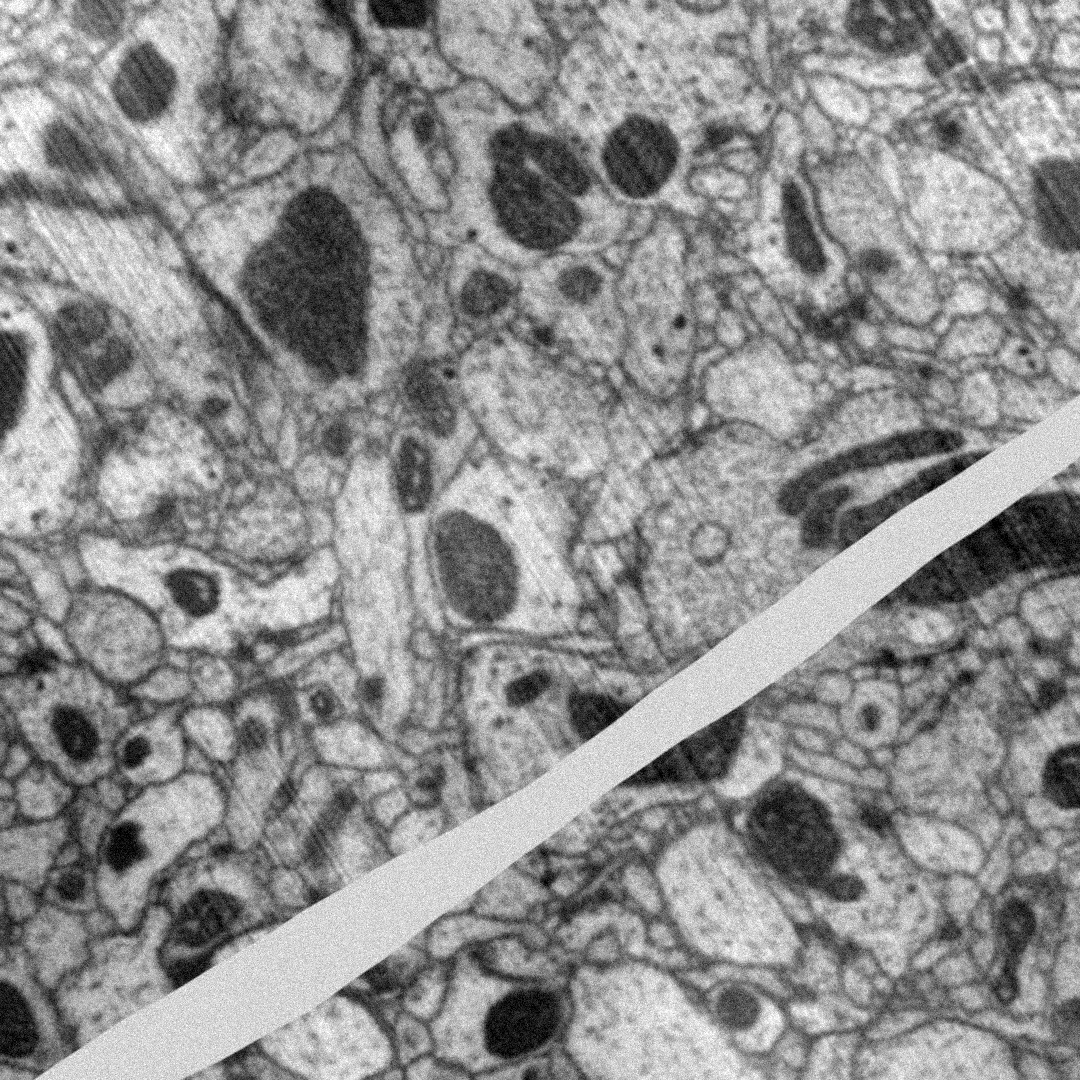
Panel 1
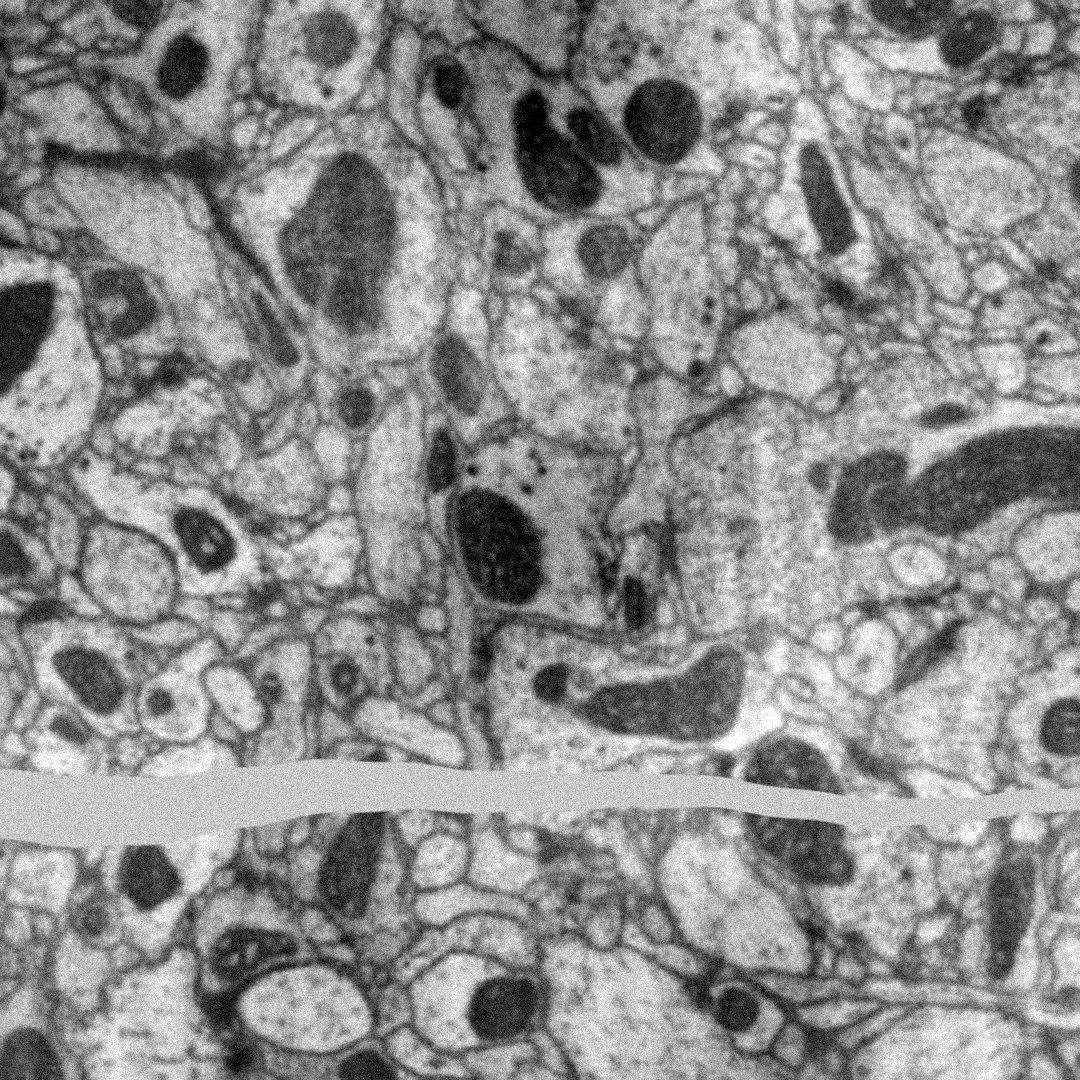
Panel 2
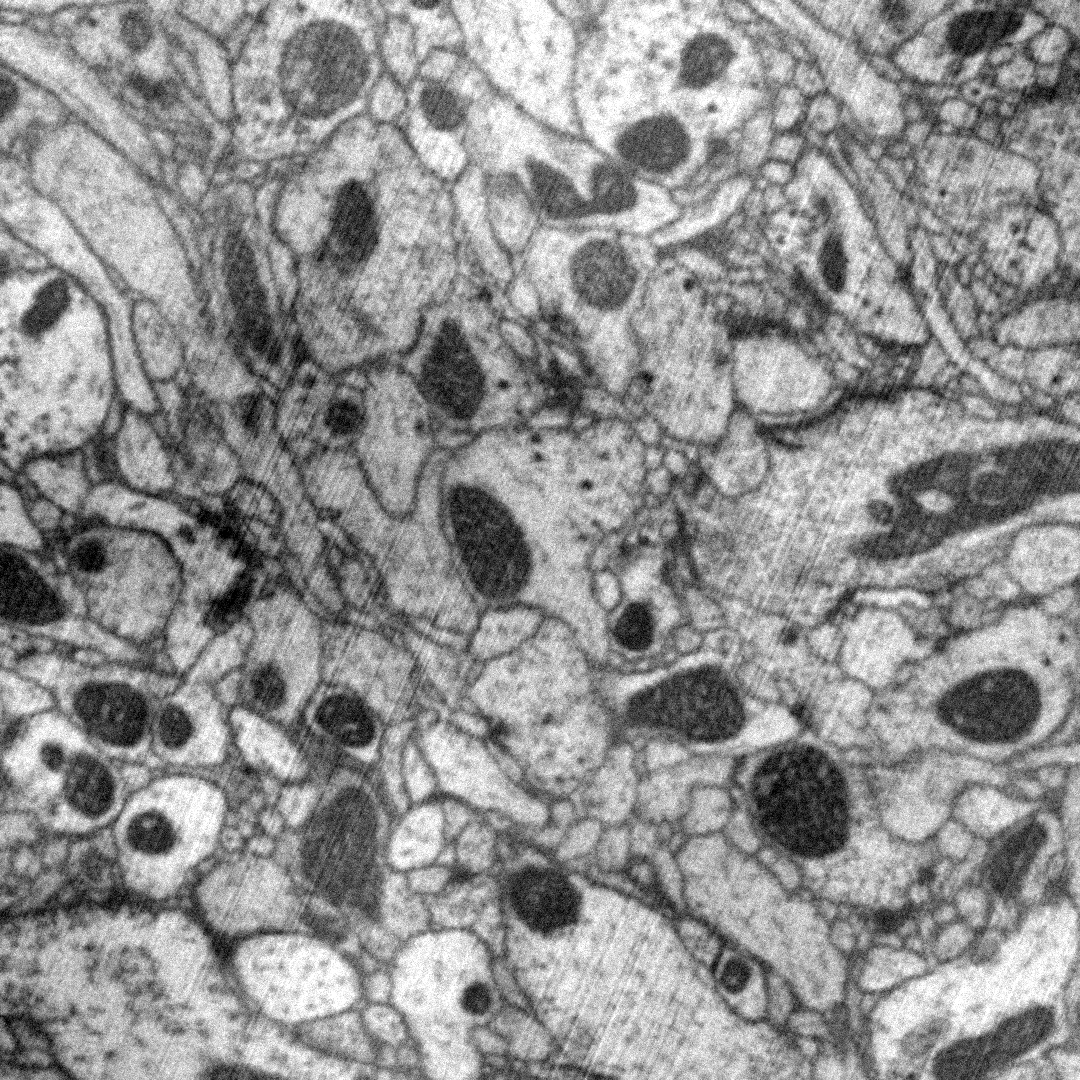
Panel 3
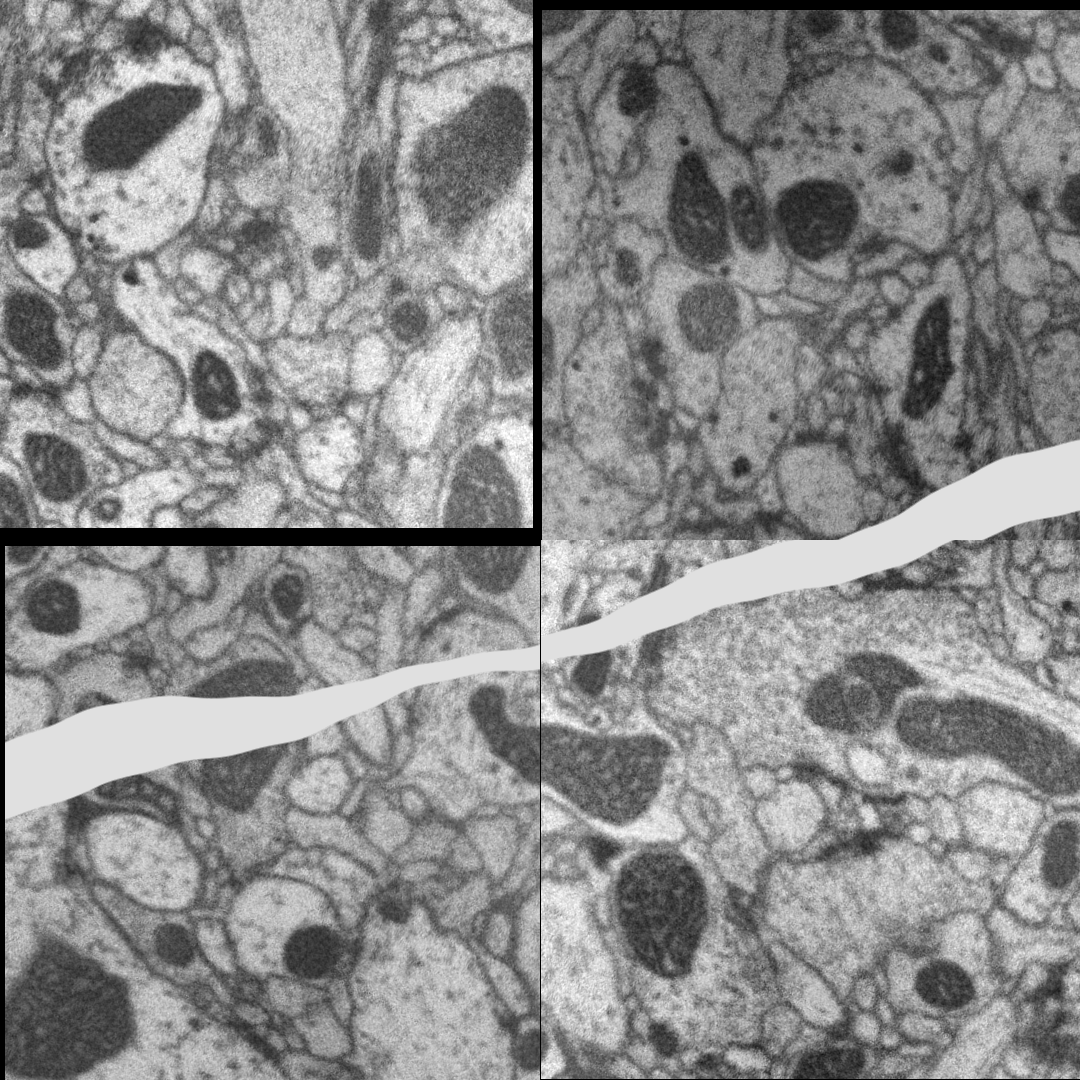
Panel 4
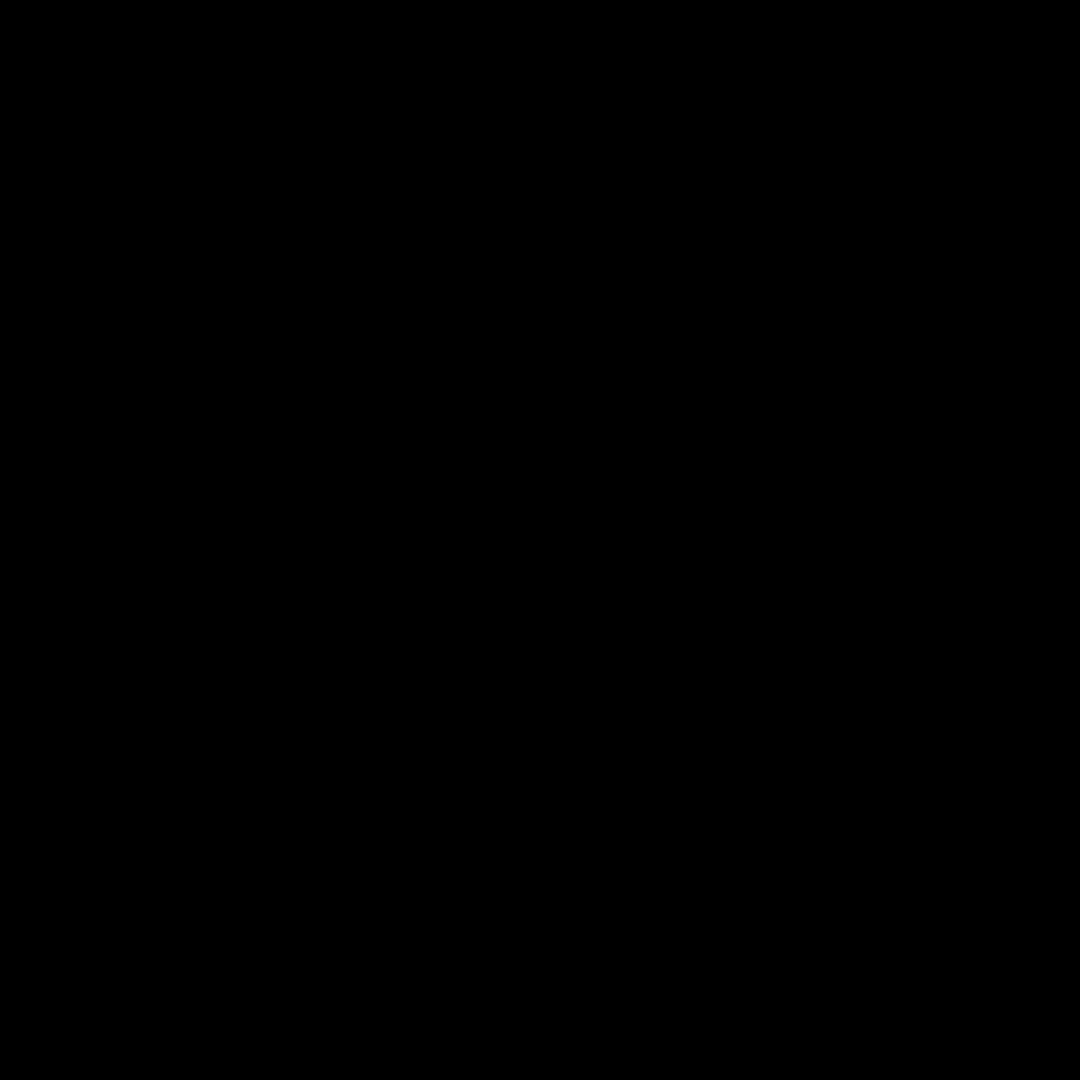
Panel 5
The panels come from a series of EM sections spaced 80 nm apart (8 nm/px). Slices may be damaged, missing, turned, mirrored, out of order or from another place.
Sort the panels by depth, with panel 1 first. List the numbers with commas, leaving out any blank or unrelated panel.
1, 2, 4, 3

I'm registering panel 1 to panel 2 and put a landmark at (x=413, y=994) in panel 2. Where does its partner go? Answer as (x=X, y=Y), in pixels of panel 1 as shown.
(x=427, y=1025)

